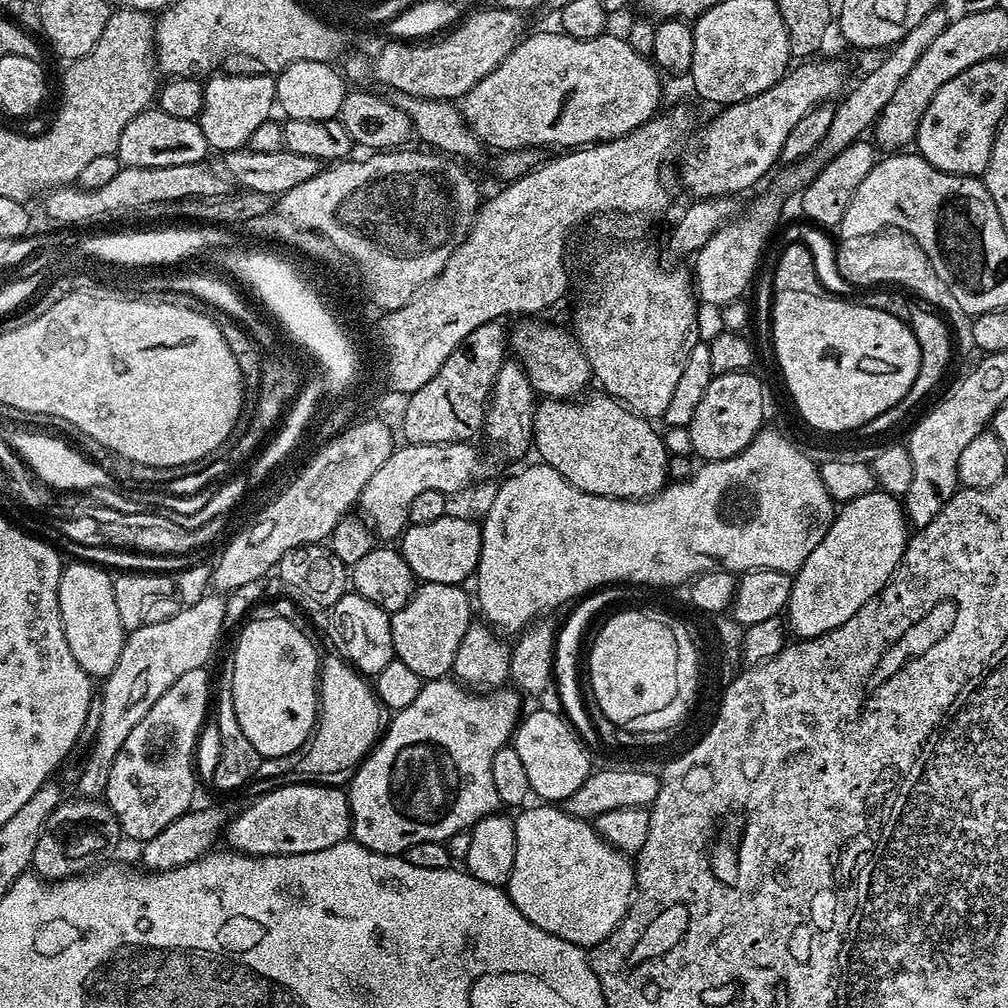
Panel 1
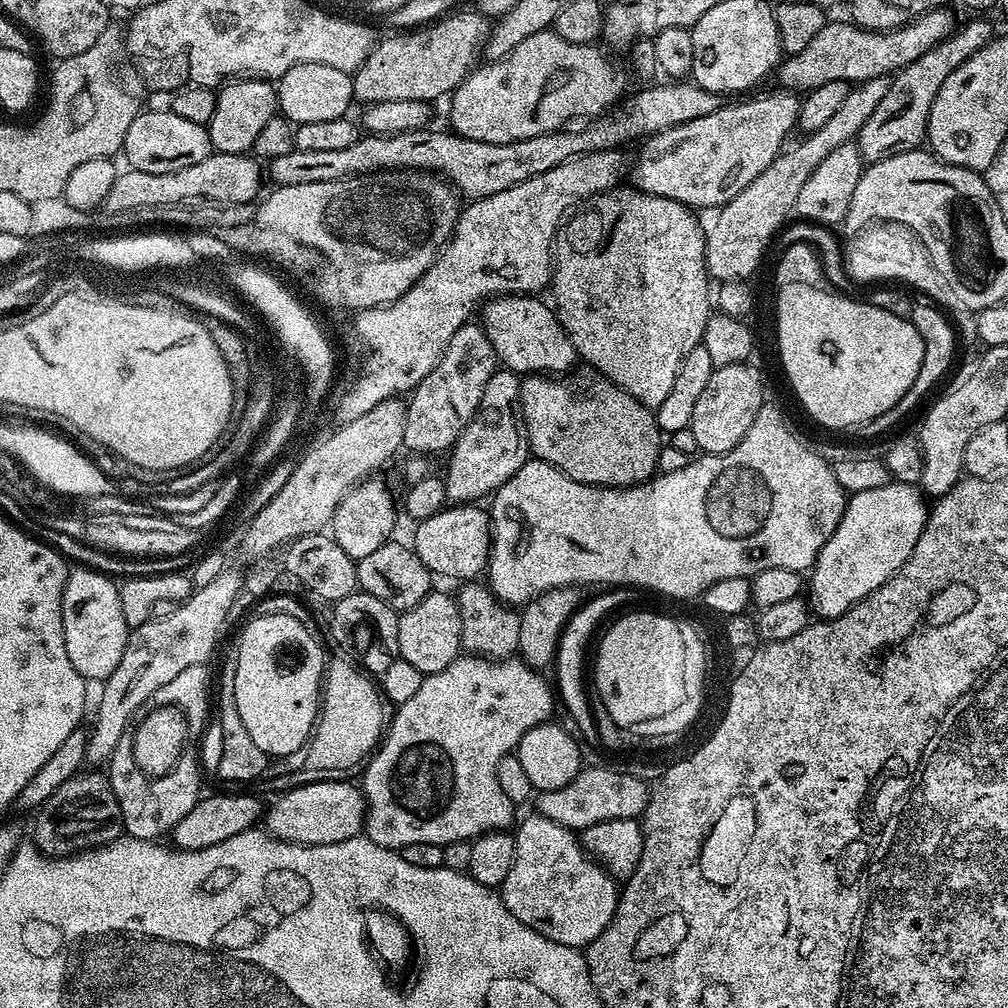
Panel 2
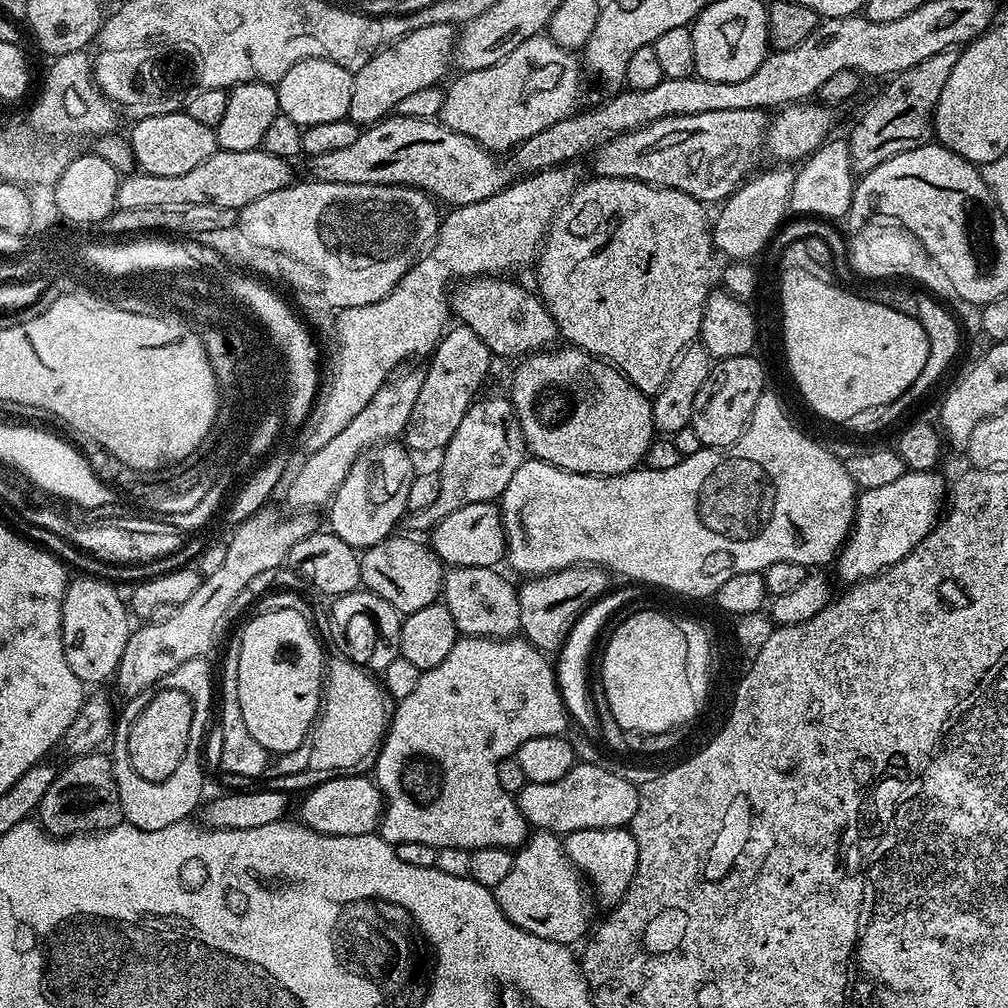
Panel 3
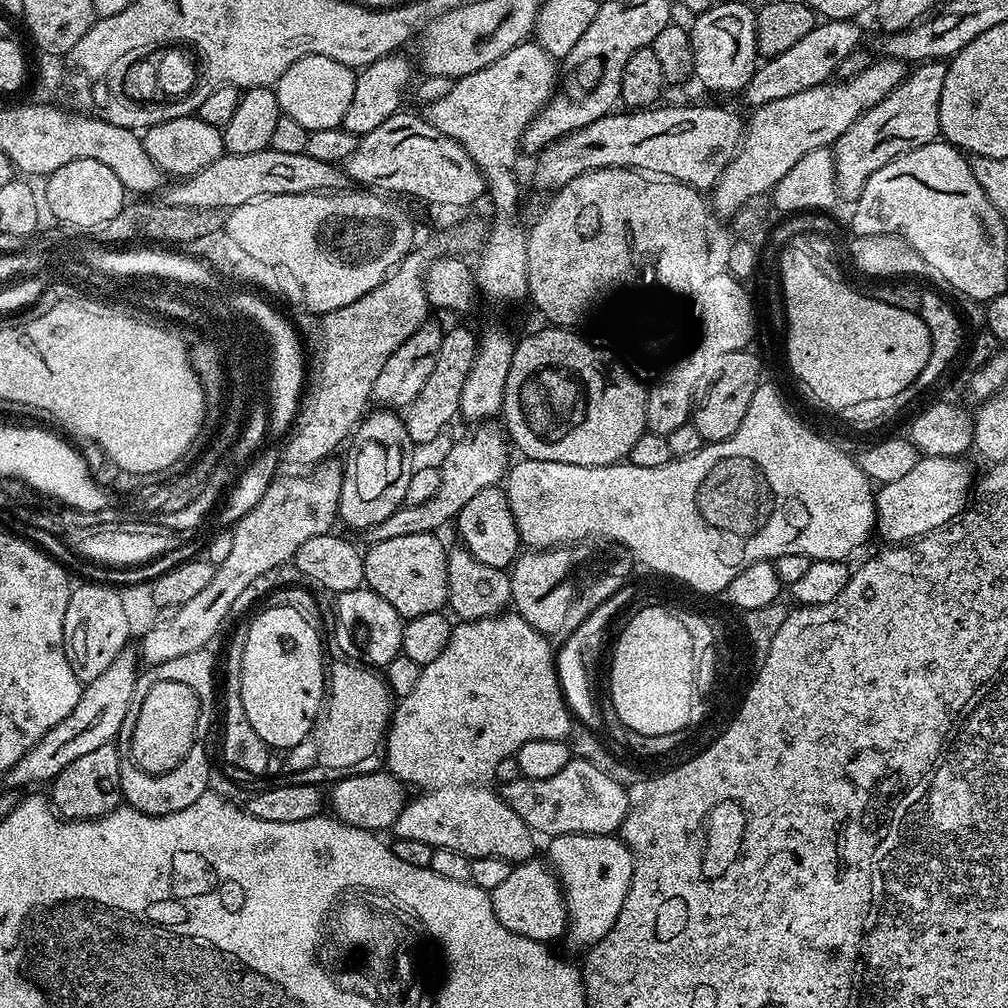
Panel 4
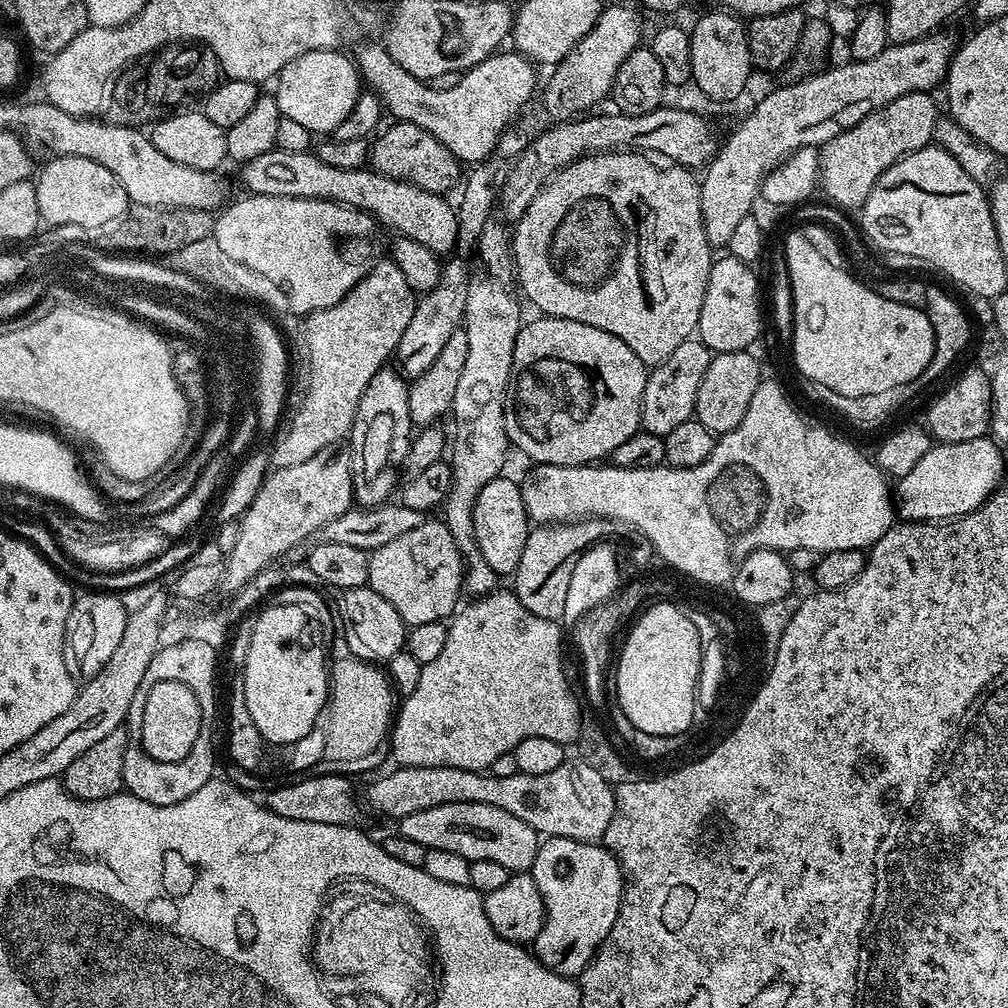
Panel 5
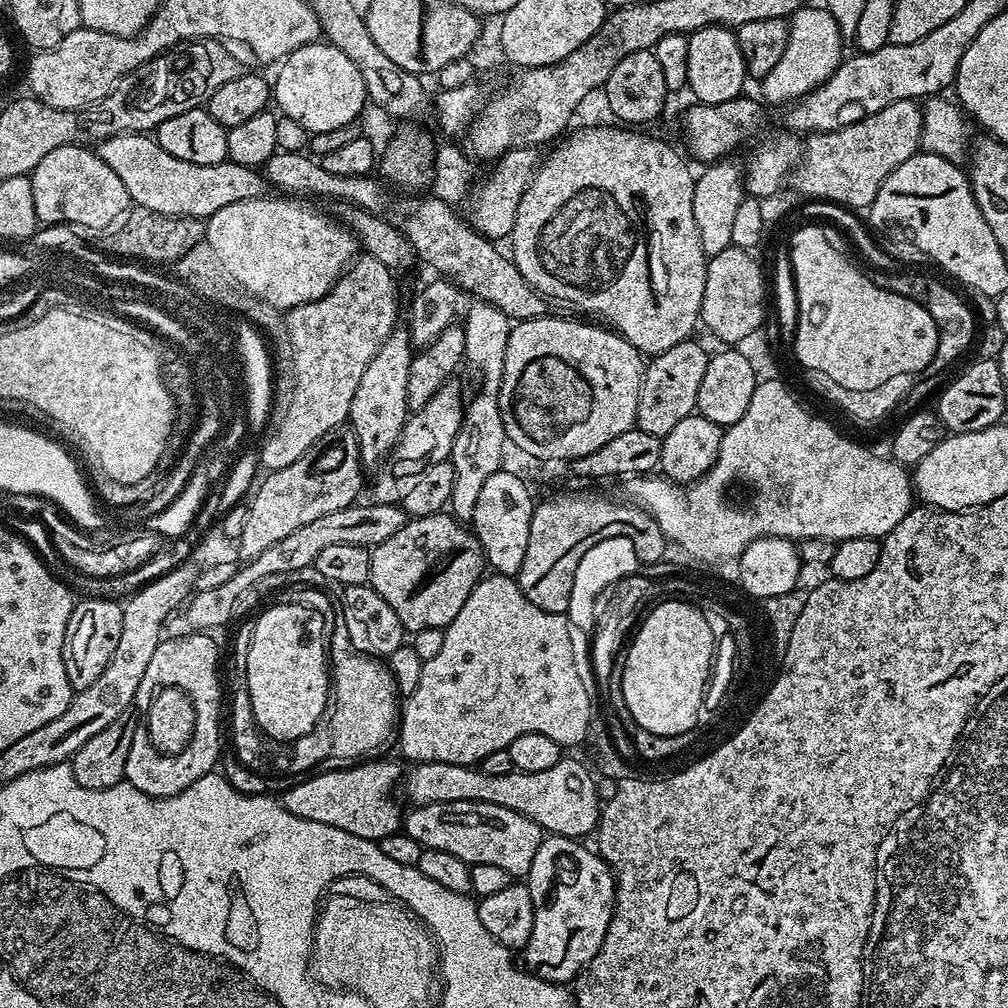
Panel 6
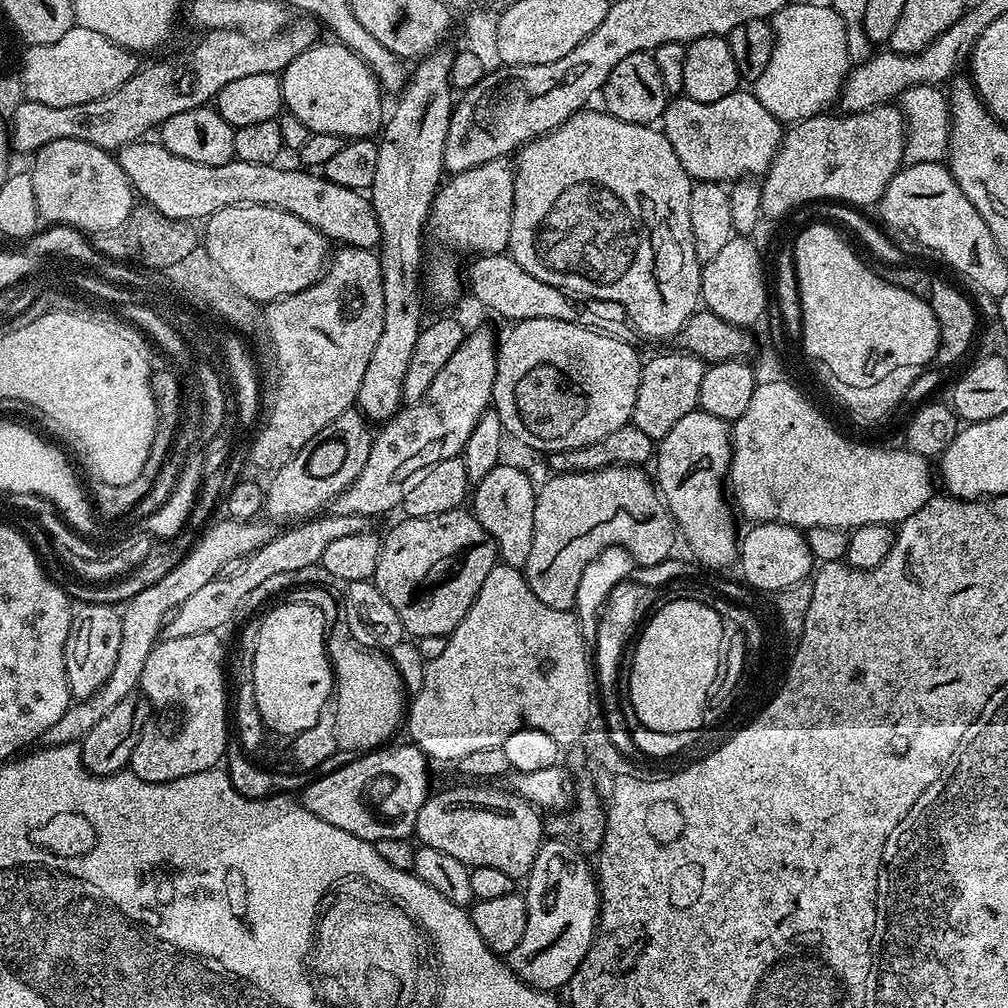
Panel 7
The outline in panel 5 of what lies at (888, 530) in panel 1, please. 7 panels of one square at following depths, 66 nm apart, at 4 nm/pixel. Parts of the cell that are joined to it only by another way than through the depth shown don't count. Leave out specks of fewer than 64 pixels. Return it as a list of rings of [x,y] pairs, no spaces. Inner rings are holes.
[[[988,436],[970,438],[970,442],[933,443],[914,470],[899,477],[900,485],[895,485],[899,515],[901,512],[908,522],[947,522],[980,508],[1005,479],[1004,456],[1000,452],[1001,445]]]

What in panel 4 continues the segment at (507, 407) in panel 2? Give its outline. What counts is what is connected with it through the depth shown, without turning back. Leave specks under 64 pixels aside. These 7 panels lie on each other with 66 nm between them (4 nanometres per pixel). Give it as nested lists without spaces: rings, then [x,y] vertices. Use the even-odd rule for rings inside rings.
[[[490,426],[477,427],[478,430],[470,433],[469,436],[462,437],[445,454],[444,461],[439,461],[442,486],[438,486],[438,494],[434,494],[434,498],[429,498],[427,502],[418,502],[418,506],[404,504],[394,510],[385,521],[378,522],[367,530],[366,536],[369,536],[369,541],[406,538],[409,534],[439,533],[441,529],[455,521],[462,506],[466,506],[466,502],[470,502],[474,494],[479,494],[487,488],[497,487],[505,479],[510,468],[510,461],[508,462],[510,444],[499,427],[498,429],[486,427]],[[443,524],[448,525],[443,526]]]

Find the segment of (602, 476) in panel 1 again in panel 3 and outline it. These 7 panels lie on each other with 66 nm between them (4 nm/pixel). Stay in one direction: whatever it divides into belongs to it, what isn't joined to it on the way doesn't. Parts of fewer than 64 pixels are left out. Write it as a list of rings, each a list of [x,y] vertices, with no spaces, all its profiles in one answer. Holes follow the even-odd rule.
[[[552,346],[523,357],[512,376],[510,399],[522,426],[525,449],[537,460],[587,476],[617,476],[641,467],[656,432],[649,396],[608,361],[580,348],[560,347]]]

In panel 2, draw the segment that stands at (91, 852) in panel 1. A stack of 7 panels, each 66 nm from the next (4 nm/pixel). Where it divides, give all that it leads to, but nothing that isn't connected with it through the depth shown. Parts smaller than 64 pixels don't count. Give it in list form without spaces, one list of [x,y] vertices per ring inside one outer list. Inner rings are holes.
[[[84,770],[72,776],[46,798],[35,813],[34,843],[45,856],[59,858],[102,848],[121,839],[124,823],[114,790],[107,775],[100,770]]]

